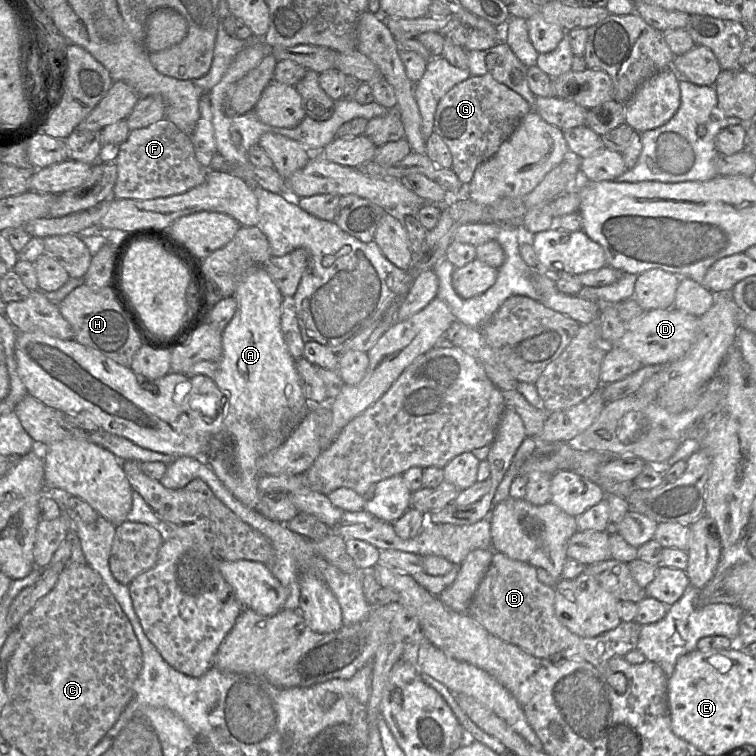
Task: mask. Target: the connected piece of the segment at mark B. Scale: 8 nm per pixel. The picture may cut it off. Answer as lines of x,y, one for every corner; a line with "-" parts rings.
494,552
492,562
479,583
466,613
481,627
499,639
520,647
526,653
548,660
586,661
595,666
606,678
618,673
608,667
608,661
636,649
641,626
634,621
623,622
603,634
591,638
572,633
557,618
554,610
555,588
546,586
537,578
537,568
529,563
513,560
500,552

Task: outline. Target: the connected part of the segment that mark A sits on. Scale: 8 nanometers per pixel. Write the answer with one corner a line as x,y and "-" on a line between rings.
256,265
253,266
252,268
250,268
249,270
247,270
244,275
241,277
241,279
239,280
236,290
234,292
234,298
236,300
236,304
237,304
237,308
236,308
236,312
233,316
233,318
231,319
231,321
226,325
226,327
224,328
224,330
222,331
222,357
220,360
218,361
200,361
198,363
196,363
195,365
193,365
187,373
181,373
181,374
185,374
187,376
195,376
197,374
201,374
201,375
205,375
209,378
211,378
215,384
217,385
217,387
223,392
224,396
225,396
225,416
222,422
222,425
220,427
220,429
211,436
210,440
209,440
209,444
208,444
208,449
207,449
207,453
205,455
205,462
207,463
208,466
210,466
210,468
215,472
215,474
217,475
217,477
220,479
220,481
224,484
224,486
245,506
249,507
249,508
253,508
253,509
257,509
258,503
260,501
260,498
262,496
262,494
259,492
258,489
258,480
259,480
259,473
258,473
258,461
259,459
271,452
272,450
276,449
278,446
280,446
285,440
286,438
294,431
294,429
300,424
300,422
302,422
302,420
306,417
306,415
308,414
310,407
311,407
311,403
307,400
301,382
300,382
300,377
298,374
298,371
296,369
296,359
292,356
292,354
289,351
289,348
285,342
283,333
282,333
282,329
281,329
281,315
282,315
282,301
283,301
283,295
280,292
280,290
278,289
278,287
275,285
275,283
273,282
273,280
271,279
271,277
269,276
269,274
267,273
265,267
260,266
260,265

